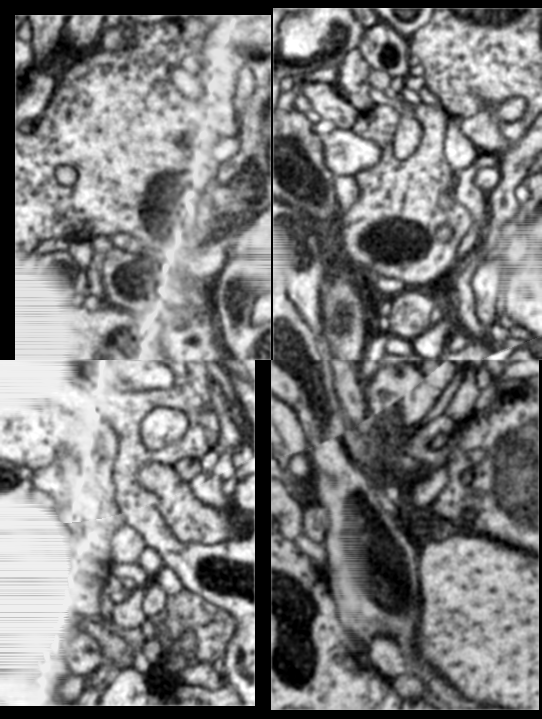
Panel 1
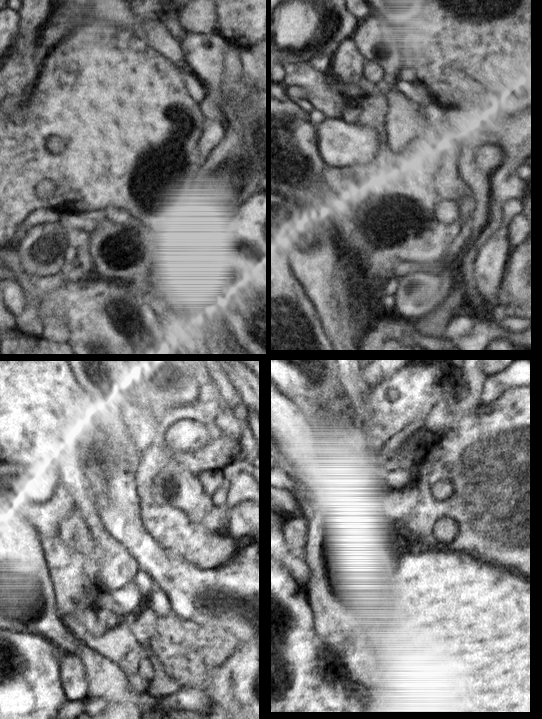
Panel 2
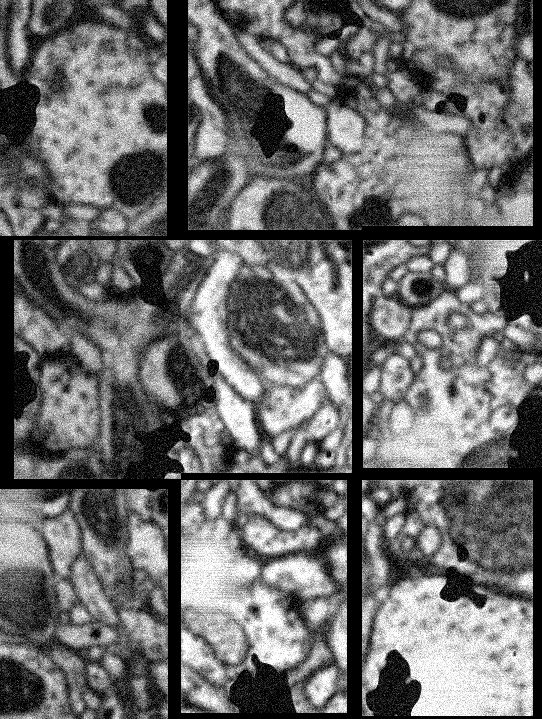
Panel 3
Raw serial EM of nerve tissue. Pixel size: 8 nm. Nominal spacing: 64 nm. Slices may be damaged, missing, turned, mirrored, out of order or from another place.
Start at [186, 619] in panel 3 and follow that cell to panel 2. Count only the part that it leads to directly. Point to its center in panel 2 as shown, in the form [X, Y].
[189, 652]

